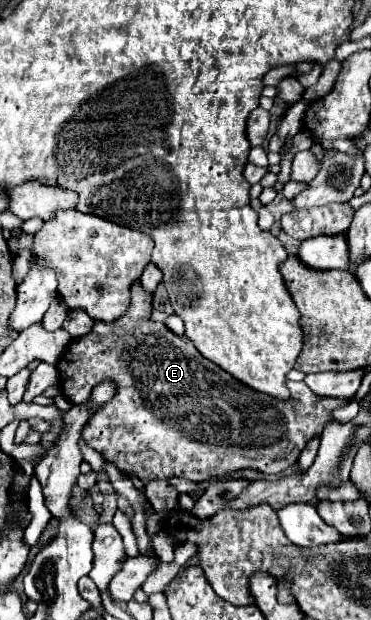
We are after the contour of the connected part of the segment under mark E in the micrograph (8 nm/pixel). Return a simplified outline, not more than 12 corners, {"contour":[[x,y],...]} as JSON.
{"contour":[[129,311],[57,363],[83,439],[143,483],[279,475],[347,399],[243,385]]}

